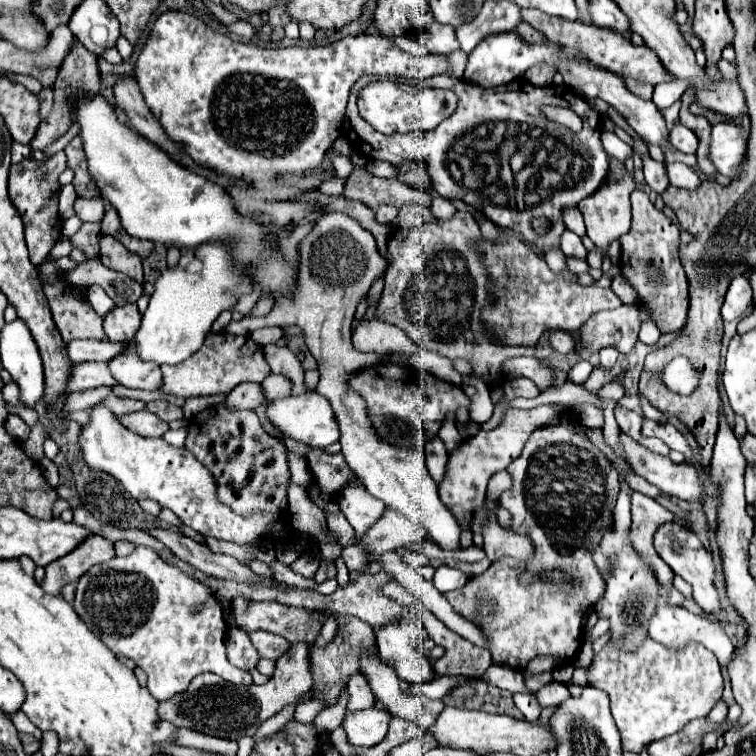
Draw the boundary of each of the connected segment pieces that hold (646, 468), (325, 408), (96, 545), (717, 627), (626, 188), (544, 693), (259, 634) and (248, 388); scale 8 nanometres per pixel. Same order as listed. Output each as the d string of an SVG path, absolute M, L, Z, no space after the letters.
M619 433L619 445L623 447L627 463L631 465L631 469L637 475L645 477L649 483L653 483L655 487L659 487L665 495L671 495L671 497L677 497L677 499L685 499L685 501L703 501L703 481L701 481L699 469L691 467L689 463L673 463L669 457L663 457L663 455L657 455L657 453L645 449L643 445L633 441L625 433Z
M311 391L311 393L303 393L301 397L285 397L285 399L277 399L269 405L267 409L269 421L279 429L281 435L291 437L295 441L301 441L305 445L313 445L313 447L327 447L335 441L339 441L339 425L333 413L331 403L321 397L319 393Z
M101 535L89 537L81 549L75 549L73 553L67 553L61 557L61 561L53 561L53 565L47 565L45 579L39 583L45 593L59 595L61 589L67 583L77 581L81 575L85 575L93 565L107 563L115 557L115 549L111 541L105 541Z
M661 587L661 599L659 599L659 605L657 605L657 613L655 613L653 621L649 621L649 635L651 635L651 639L655 639L657 643L665 645L667 649L681 649L689 641L699 641L699 643L703 643L707 649L711 649L717 655L717 659L719 659L719 663L723 667L727 667L731 651L733 651L733 643L725 635L721 623L707 621L707 619L697 617L697 615L693 615L693 613L689 613L685 609L679 609L679 607L669 607L665 597L667 597L667 591L665 591L665 587Z
M611 159L611 177L609 183L601 185L601 189L597 189L593 195L585 197L577 207L585 219L585 227L587 227L587 237L599 247L606 249L611 241L619 239L621 235L625 235L629 231L631 225L631 203L629 203L629 195L635 189L635 179L633 175L627 173L625 165L621 165L617 159Z
M556 681L543 686L541 691L537 693L537 699L541 701L543 707L547 707L547 705L557 705L557 703L569 699L569 697L571 697L571 693L569 693L567 686Z
M251 631L251 643L259 651L261 657L277 661L281 655L285 655L291 647L289 641L283 637L277 637L275 633L265 633L265 631Z
M245 383L245 385L237 385L237 389L233 389L227 395L225 407L231 411L239 411L239 409L255 409L265 401L265 395L261 391L261 385L253 385L253 383Z

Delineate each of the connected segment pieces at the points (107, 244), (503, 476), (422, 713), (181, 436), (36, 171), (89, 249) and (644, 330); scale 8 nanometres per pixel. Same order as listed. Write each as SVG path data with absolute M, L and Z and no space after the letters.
M103 237L101 239L101 263L107 269L125 273L129 277L133 277L135 281L143 281L143 267L141 267L141 259L127 251L117 239L113 237Z
M506 470L496 473L491 477L487 485L486 496L491 500L497 501L500 495L511 488L512 480Z
M365 655L365 673L367 681L377 695L377 699L389 709L389 713L417 723L421 733L427 733L429 727L437 721L445 703L441 699L429 699L425 695L409 695L401 689L399 677L387 665L377 665L377 657Z
M185 421L185 425L183 425L181 429L175 429L175 431L167 431L163 438L174 447L183 447L185 439L187 439L187 421Z
M59 151L45 163L37 163L33 157L29 157L21 163L13 163L9 169L9 199L23 219L25 243L29 249L31 263L35 267L39 267L45 261L47 253L53 249L53 245L61 237L61 217L57 213L57 205L59 205L57 193L61 189L59 175L61 175L61 171L65 171L65 167L67 167L67 157L63 151Z
M83 223L81 229L71 237L73 245L85 251L91 259L99 259L99 239L101 239L99 223Z
M645 321L641 325L641 331L639 331L639 341L645 343L645 345L655 345L659 341L661 333L657 329L657 325L653 325L653 321Z

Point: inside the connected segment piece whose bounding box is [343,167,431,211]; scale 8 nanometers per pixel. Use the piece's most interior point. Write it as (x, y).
(372, 191)

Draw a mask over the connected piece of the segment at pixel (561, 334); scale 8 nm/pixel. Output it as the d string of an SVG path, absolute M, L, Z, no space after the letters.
M563 329L555 331L549 341L551 341L551 347L559 353L569 353L575 349L575 335L569 331L563 331Z

